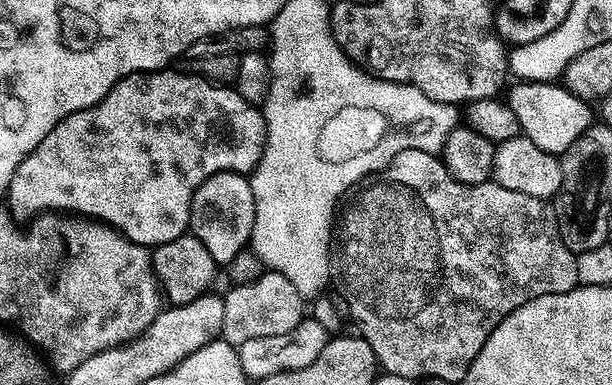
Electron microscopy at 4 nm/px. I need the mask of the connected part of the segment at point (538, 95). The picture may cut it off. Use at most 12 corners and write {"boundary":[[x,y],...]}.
{"boundary":[[518,82],[508,103],[540,150],[567,152],[595,123],[558,82]]}

